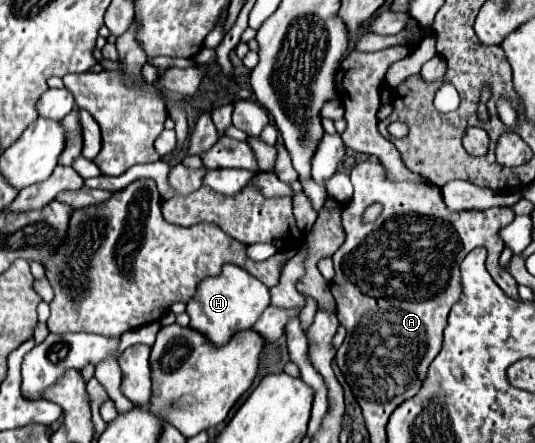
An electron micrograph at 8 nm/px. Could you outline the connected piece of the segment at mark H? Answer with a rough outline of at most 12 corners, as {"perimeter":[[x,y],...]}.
{"perimeter":[[226,264],[188,302],[190,328],[224,346],[270,304],[270,290]]}

